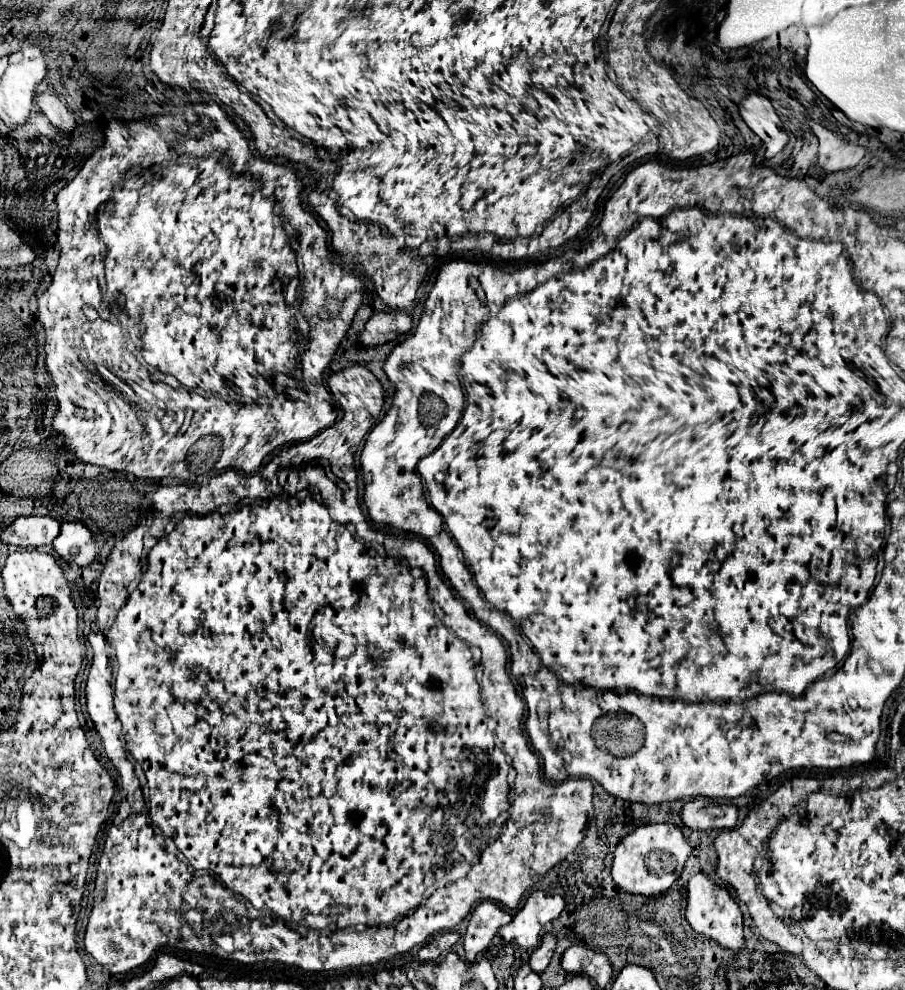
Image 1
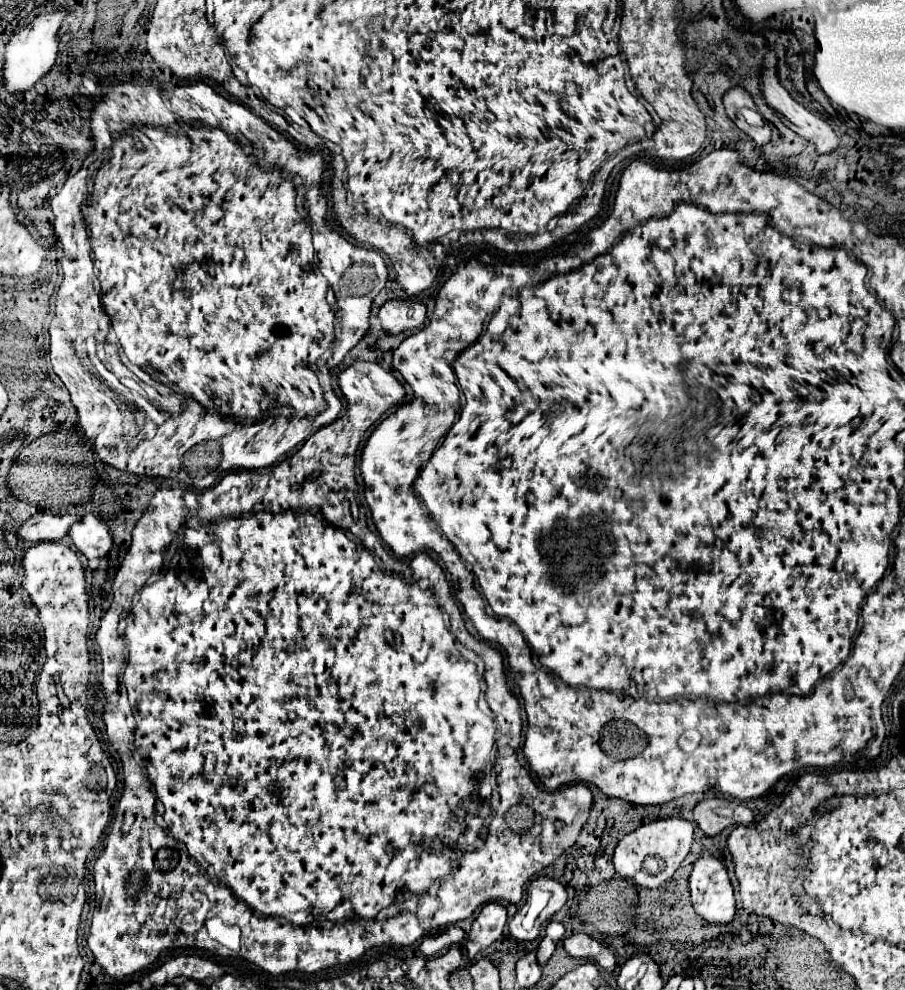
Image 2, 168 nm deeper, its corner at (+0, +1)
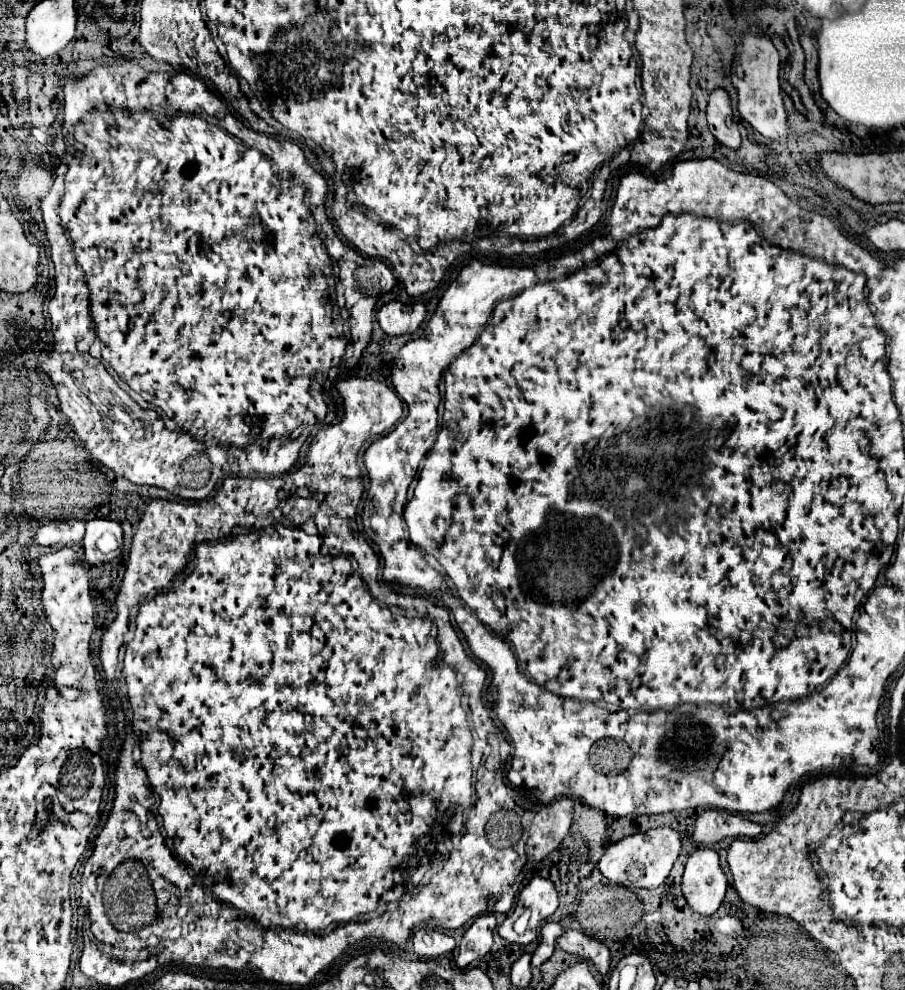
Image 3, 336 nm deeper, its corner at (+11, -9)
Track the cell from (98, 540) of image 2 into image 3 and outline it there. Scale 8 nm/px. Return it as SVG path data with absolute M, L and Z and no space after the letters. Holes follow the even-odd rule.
M92 519L86 523L82 549L88 563L98 565L112 561L122 553L122 547L124 547L124 533L120 523L110 519Z

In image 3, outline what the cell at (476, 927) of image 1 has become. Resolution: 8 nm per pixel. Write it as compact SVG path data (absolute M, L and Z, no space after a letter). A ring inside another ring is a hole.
M482 915L470 925L470 929L464 933L464 937L460 941L460 955L456 959L456 965L460 969L464 969L472 961L484 957L490 951L494 929L496 929L494 915Z

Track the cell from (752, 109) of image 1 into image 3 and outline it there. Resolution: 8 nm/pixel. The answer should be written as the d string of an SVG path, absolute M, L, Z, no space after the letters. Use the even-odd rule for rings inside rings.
M714 89L708 99L708 129L710 133L726 147L738 149L740 147L740 135L732 133L732 127L728 127L726 119L730 117L730 97L724 89Z

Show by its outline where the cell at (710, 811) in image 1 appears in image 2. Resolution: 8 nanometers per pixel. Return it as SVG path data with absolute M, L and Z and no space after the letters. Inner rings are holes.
M711 797L711 799L703 799L695 805L693 819L703 833L717 835L725 827L751 823L753 821L753 811L743 807L737 801Z

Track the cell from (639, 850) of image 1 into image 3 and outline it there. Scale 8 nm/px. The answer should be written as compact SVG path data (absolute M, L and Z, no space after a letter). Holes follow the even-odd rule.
M656 827L646 833L636 833L628 835L616 843L612 843L602 859L598 861L598 869L602 875L614 883L620 883L624 887L634 887L634 889L656 889L660 887L666 877L670 875L670 869L674 861L680 855L682 839L680 833L670 829L670 827Z

